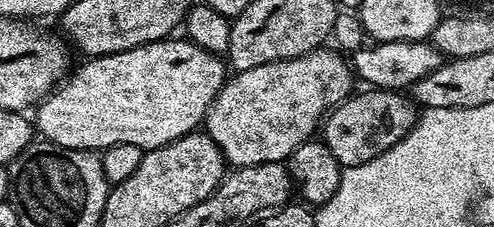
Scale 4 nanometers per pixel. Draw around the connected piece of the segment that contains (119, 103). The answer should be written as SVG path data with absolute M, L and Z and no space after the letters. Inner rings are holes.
M187 38L176 39L159 40L143 44L134 50L122 50L118 54L85 59L85 64L77 72L75 69L35 105L35 131L39 135L41 132L44 135L41 137L47 143L57 144L60 148L89 150L107 150L119 144L151 150L197 131L208 115L209 106L226 83L226 64L217 53L207 52L194 41Z

